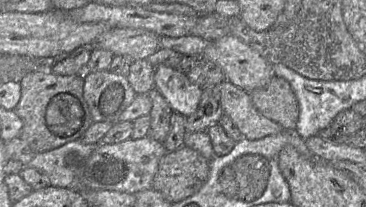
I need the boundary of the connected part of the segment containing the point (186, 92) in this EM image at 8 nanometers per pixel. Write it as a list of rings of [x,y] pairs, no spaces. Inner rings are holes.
[[[158,65],[154,73],[154,87],[174,112],[187,118],[197,110],[202,88],[193,84],[181,70]]]

